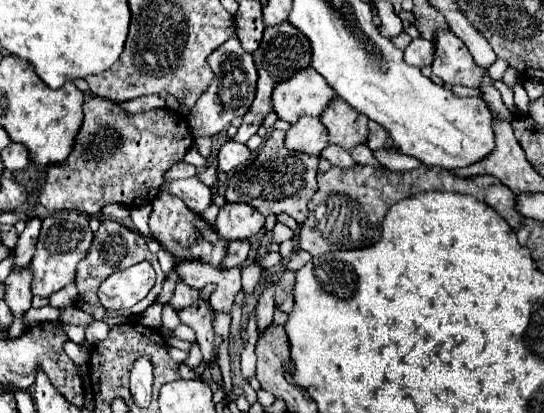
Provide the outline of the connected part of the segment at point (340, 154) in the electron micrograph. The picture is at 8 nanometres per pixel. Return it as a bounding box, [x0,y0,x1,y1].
[322,144,356,168]

